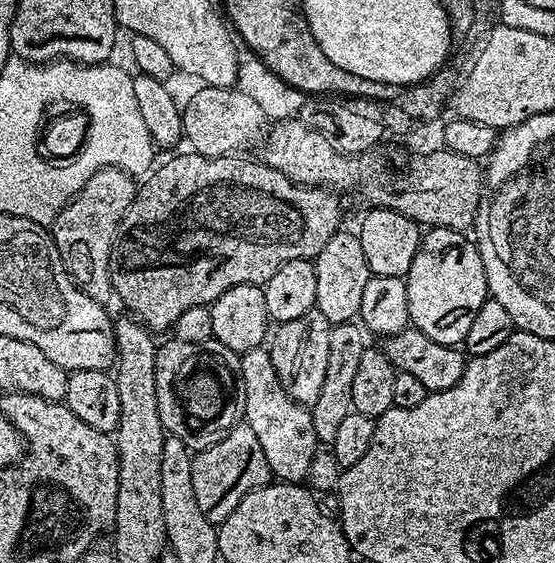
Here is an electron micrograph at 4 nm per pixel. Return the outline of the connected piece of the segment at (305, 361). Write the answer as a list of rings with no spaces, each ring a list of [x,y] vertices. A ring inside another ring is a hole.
[[[319,310],[305,312],[305,316],[297,316],[297,320],[278,323],[269,338],[269,349],[273,368],[277,368],[277,380],[281,380],[281,388],[293,396],[295,402],[311,407],[321,396],[321,388],[325,381],[325,368],[329,364],[329,332],[333,323],[325,320]]]

